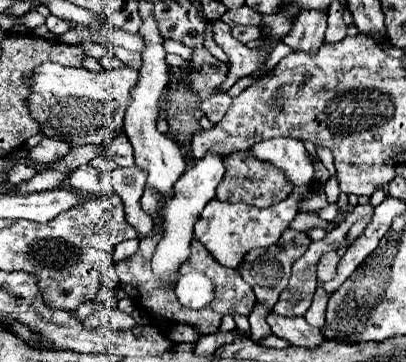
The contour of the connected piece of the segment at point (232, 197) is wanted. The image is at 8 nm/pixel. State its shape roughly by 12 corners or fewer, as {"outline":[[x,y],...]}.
{"outline":[[249,151],[225,157],[217,199],[271,207],[289,197],[279,167]]}

